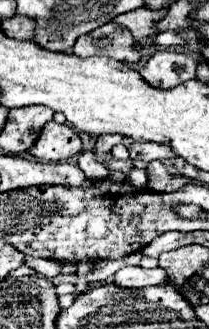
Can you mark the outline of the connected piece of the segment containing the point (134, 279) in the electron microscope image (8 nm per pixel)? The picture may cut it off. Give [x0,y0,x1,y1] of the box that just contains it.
[113,267,169,289]

